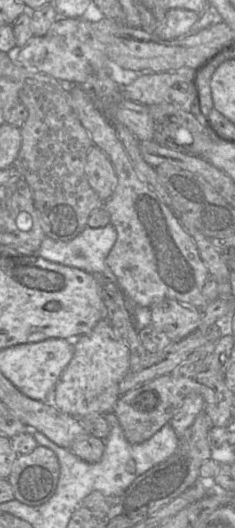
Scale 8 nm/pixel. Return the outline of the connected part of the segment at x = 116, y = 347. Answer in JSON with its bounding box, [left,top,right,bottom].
[54,317,129,418]

